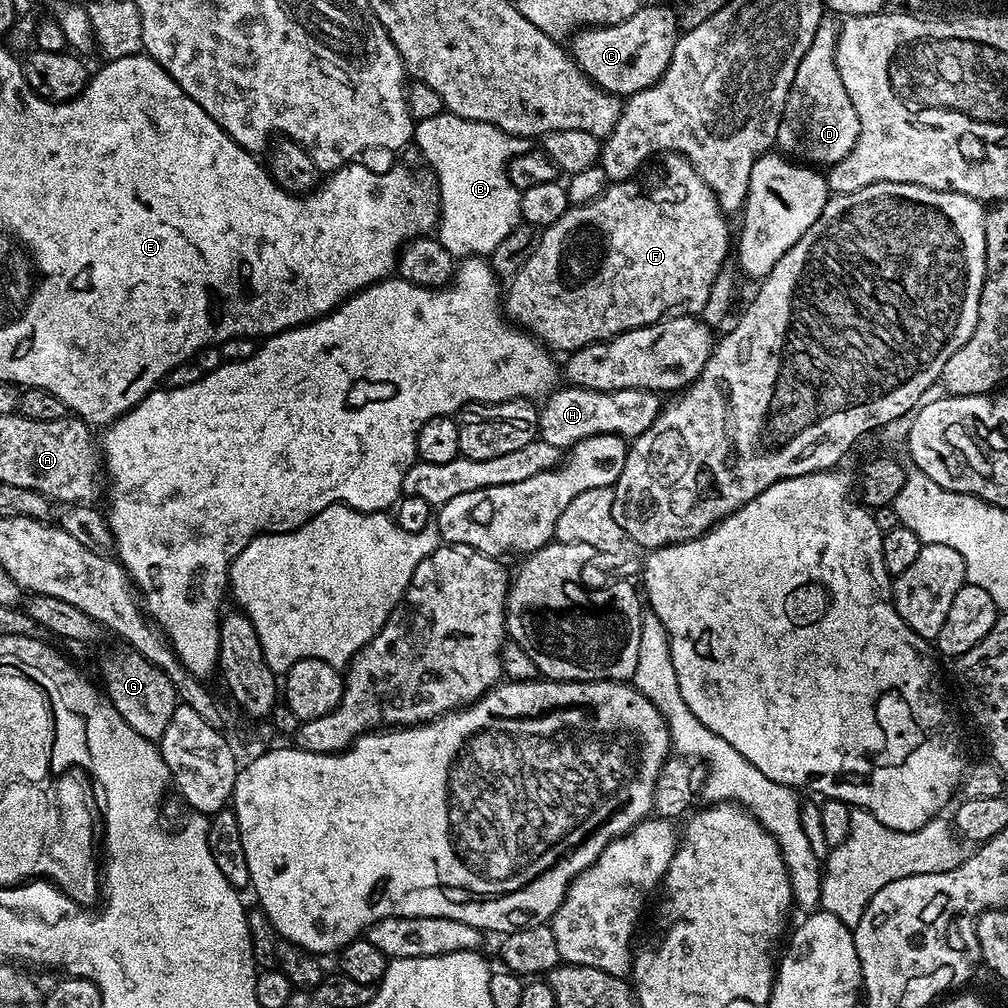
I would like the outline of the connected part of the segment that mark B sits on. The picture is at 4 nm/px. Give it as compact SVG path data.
M445 110L415 123L413 143L415 147L418 146L423 158L428 162L439 186L440 219L436 227L436 238L454 258L490 256L498 243L521 223L521 193L509 180L508 163L518 153L529 151L531 141L527 137L506 134L492 123L464 119Z

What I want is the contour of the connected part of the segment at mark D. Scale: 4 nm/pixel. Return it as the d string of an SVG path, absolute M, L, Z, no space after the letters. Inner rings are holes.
M825 14L818 22L814 42L810 42L810 50L806 50L802 62L798 62L778 126L775 147L793 161L808 166L831 166L842 162L842 158L854 150L854 142L858 142L858 114L854 102L850 102L850 94L846 94L846 86L842 86L842 74L838 74L836 65L840 25L841 21L832 14Z

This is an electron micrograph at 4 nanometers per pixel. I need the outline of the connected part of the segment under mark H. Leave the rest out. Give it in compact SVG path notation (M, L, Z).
M560 386L550 392L539 405L538 436L561 450L570 449L578 442L598 434L635 438L653 424L661 407L661 397L655 392L646 391L645 388L603 392L575 386Z

